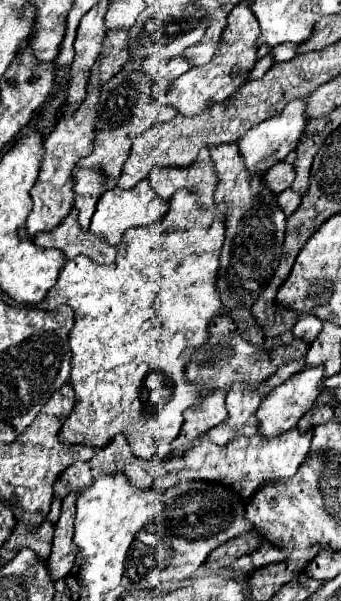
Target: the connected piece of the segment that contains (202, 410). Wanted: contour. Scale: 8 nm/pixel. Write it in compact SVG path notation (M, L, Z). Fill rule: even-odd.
M215 390L209 396L205 396L203 400L199 400L195 410L189 410L185 414L185 422L183 422L181 434L177 436L177 442L189 444L189 442L201 438L209 428L221 424L227 416L225 396L227 396L227 392Z

